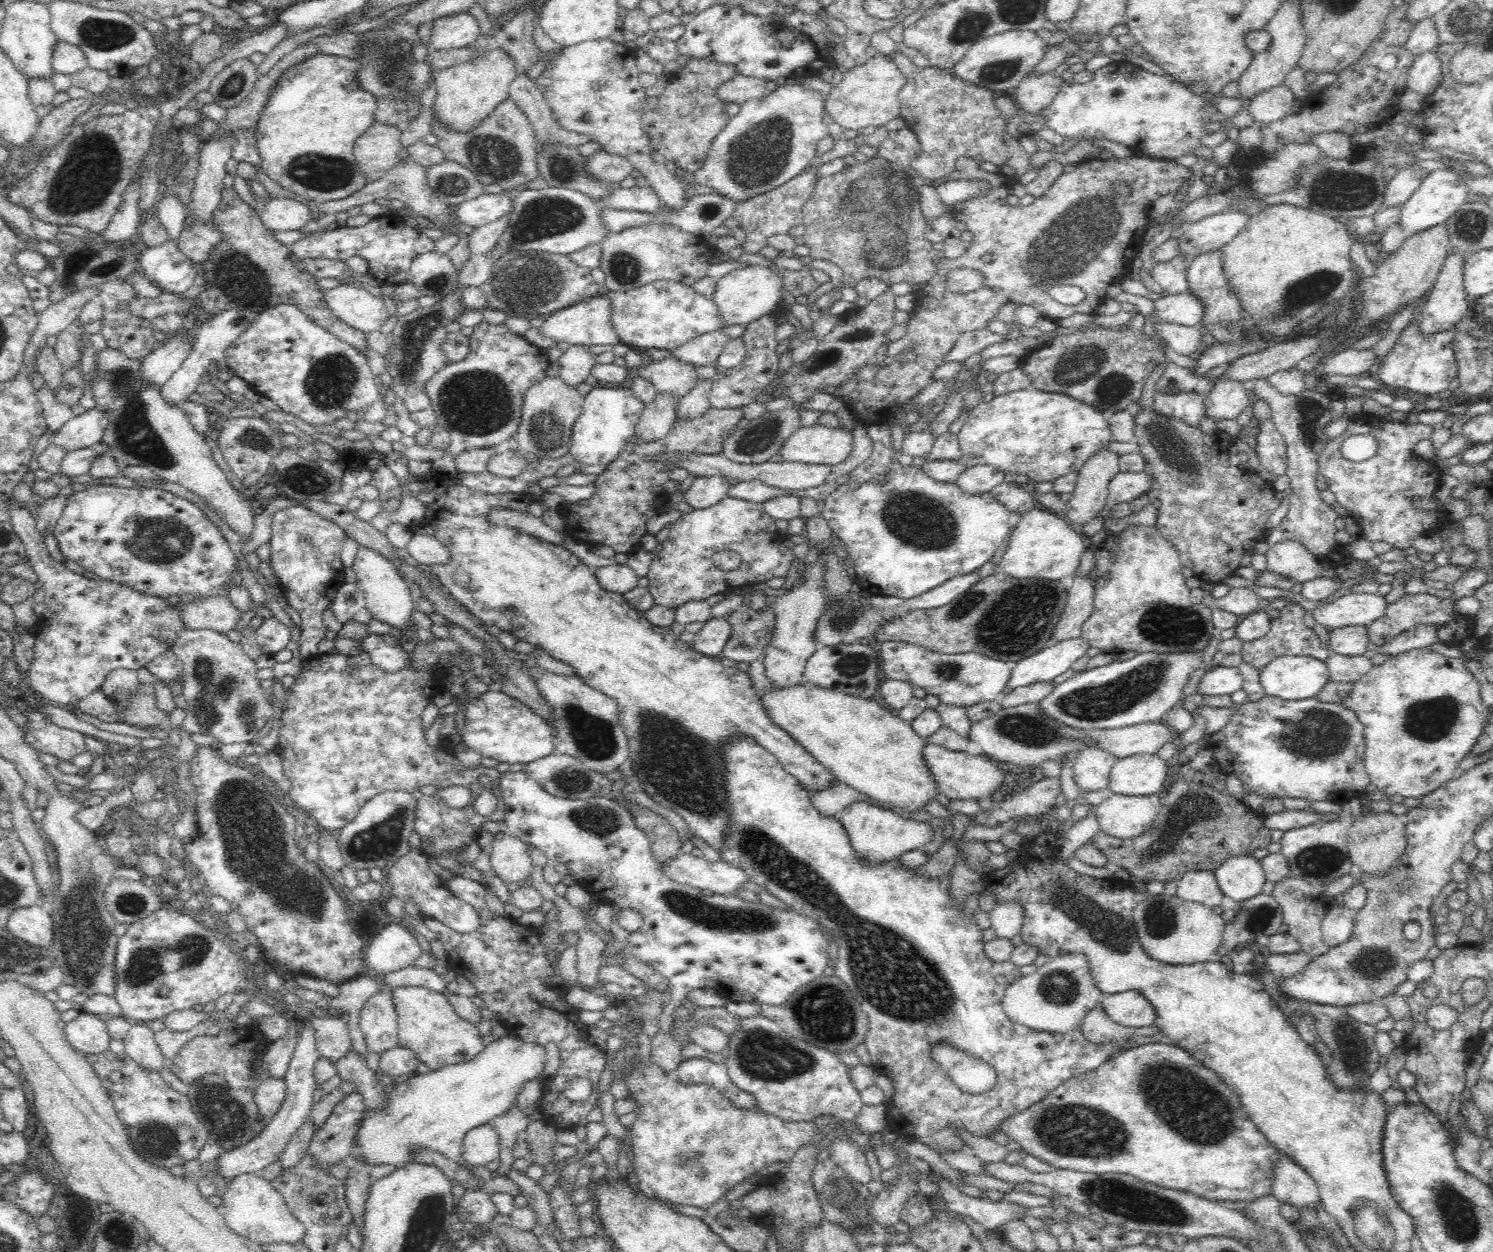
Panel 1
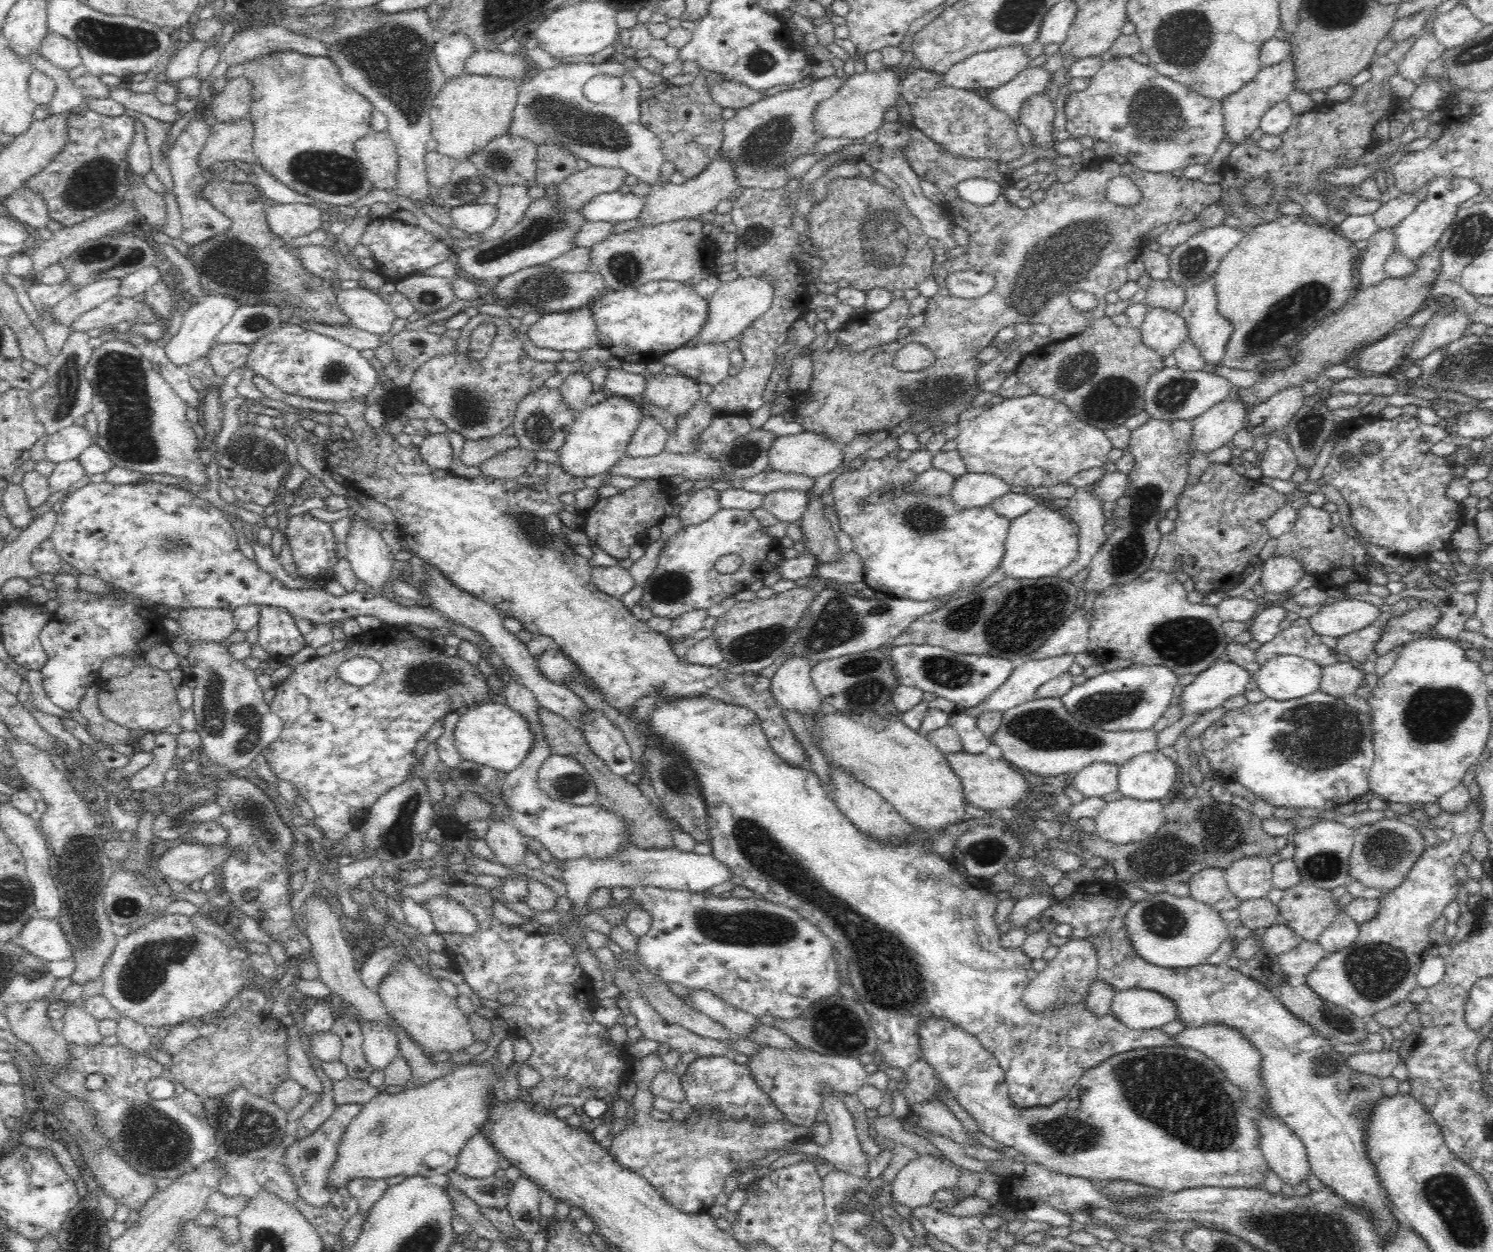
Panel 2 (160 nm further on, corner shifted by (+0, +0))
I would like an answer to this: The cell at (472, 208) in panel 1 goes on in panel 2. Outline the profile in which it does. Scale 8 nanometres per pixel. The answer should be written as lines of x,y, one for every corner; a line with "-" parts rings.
465,204
448,209
448,214
452,220
450,227
458,228
462,232
468,232
471,236
478,236
494,224
497,219
497,207
490,204

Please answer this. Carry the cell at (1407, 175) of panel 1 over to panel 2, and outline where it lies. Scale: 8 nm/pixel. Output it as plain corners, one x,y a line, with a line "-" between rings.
1392,193
1390,201
1374,214
1376,230
1392,231
1418,206
1418,199
1412,193

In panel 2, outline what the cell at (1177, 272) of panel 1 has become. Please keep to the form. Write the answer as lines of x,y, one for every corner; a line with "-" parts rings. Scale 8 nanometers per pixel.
1146,275
1136,283
1145,290
1143,299
1146,312
1154,309
1166,309
1172,313
1180,312
1185,303
1185,290
1170,280
1151,280

